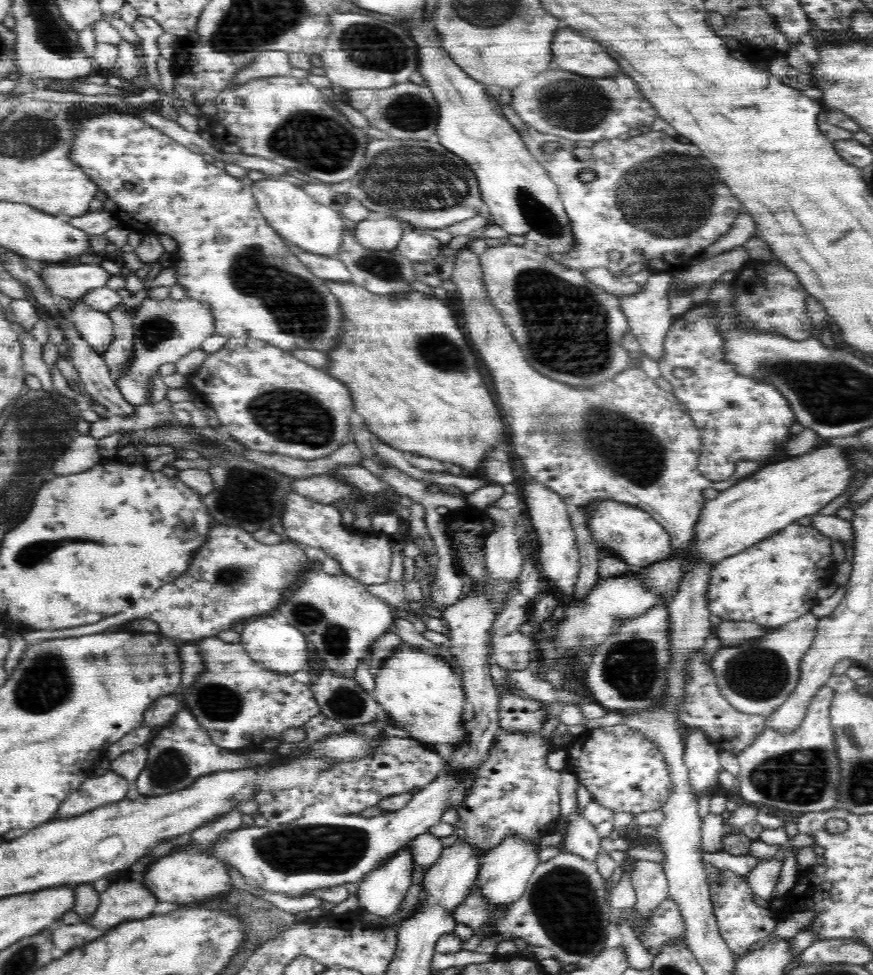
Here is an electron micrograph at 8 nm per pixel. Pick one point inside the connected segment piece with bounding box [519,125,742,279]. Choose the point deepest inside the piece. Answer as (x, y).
(672, 204)

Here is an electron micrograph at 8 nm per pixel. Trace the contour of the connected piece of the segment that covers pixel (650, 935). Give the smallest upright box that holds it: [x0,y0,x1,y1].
[642,896,686,956]

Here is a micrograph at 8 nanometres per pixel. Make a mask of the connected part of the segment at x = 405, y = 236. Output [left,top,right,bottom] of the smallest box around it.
[396,230,441,262]

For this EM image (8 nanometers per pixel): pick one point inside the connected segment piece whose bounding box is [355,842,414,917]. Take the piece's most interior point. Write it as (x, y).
(381, 892)

